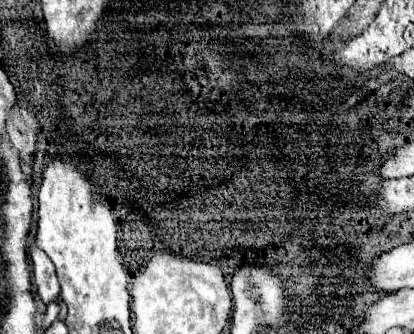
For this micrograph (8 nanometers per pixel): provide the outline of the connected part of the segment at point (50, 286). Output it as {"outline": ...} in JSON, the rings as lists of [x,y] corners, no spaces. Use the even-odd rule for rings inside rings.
{"outline":[[[35,243],[31,245],[31,261],[33,261],[33,277],[35,277],[35,287],[39,297],[43,299],[45,305],[57,303],[61,287],[55,277],[55,267],[47,259],[47,255],[39,251],[39,247],[35,247]]]}

